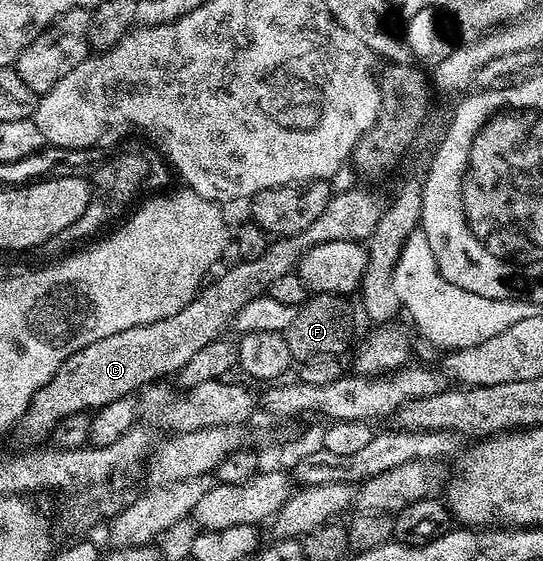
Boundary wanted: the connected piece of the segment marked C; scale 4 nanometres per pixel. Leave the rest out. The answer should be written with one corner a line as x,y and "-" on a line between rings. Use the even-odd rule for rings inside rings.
362,187
334,193
332,199
327,203
323,215
319,215
319,219
315,219
315,223
311,223
311,227
307,227
307,231
303,231
297,237
279,237
270,240
267,251
263,251
263,255
259,255
259,259
238,260
236,263
230,264
227,275
223,275
223,279
209,281
197,296
188,301
175,315
171,315
167,319
159,319
155,323
127,327
127,331
115,331
115,335
107,335
107,339
99,339
96,343
91,343
87,347
75,351
58,367
53,378
43,387
39,387
39,391
35,391
27,411
21,416
19,429
25,432
29,443
44,442
41,440
44,437
46,440
57,423
67,415
89,413
102,409
107,403
115,403
115,399
133,397
138,391
154,384
158,379
165,379
168,373
180,374
181,368
195,355
195,351
202,350
203,347
207,347
207,343
218,340
224,334
221,332
225,327
227,329
230,326
238,310
243,307
243,303
251,303
251,299
266,296
271,283
275,283
275,279
294,272
298,261
306,250
312,248
313,245
327,243
328,240
364,242
375,231
386,206
385,201
381,202
379,194
372,193
369,189
362,189

